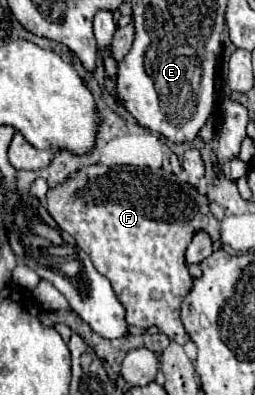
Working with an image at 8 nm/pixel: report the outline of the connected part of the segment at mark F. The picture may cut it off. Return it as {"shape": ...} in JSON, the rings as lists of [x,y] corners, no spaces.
{"shape":[[[93,164],[87,170],[75,172],[55,188],[49,188],[47,210],[51,212],[59,228],[71,234],[77,244],[89,254],[95,268],[111,280],[117,298],[127,308],[129,326],[157,326],[163,334],[169,336],[169,340],[177,344],[185,344],[189,340],[179,318],[181,302],[185,294],[189,294],[189,286],[193,284],[193,278],[185,264],[185,250],[197,230],[207,230],[213,240],[219,238],[219,220],[209,212],[207,200],[203,196],[181,182],[173,172],[153,172],[149,168],[135,166],[107,168]]]}

